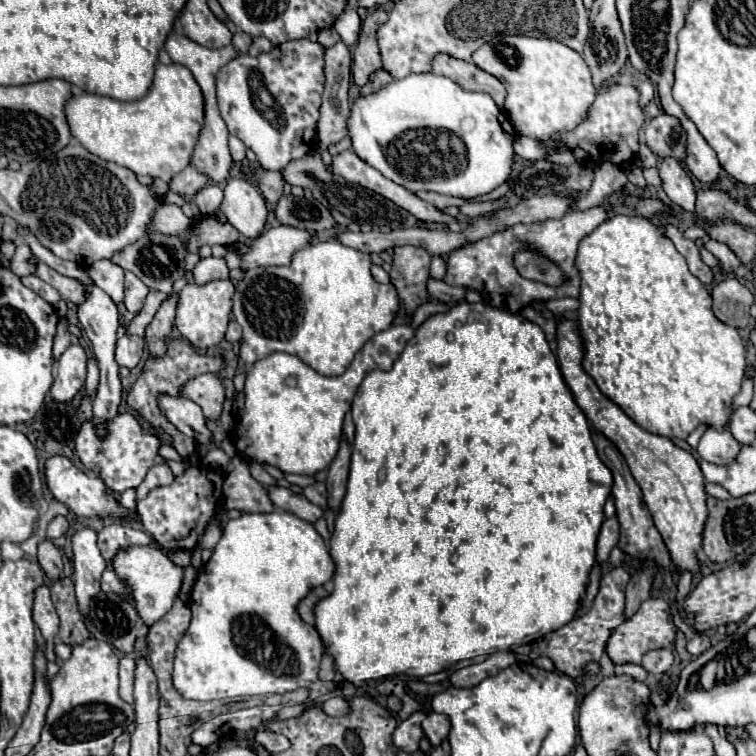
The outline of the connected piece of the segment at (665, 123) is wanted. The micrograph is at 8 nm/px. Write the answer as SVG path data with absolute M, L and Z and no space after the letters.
M658 114L644 126L644 140L656 156L686 160L686 134L680 122L668 114Z

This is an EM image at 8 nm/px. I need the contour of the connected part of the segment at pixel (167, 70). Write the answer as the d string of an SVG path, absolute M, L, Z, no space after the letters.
M156 64L156 74L148 94L134 102L78 92L66 102L70 134L102 160L170 182L192 158L194 144L204 120L204 98L192 72L182 64Z

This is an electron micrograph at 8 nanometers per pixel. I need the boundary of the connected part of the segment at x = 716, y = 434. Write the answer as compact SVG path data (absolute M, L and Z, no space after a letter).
M708 428L702 434L696 452L702 460L724 466L730 460L734 460L734 456L740 452L740 444L734 440L734 436L728 430Z

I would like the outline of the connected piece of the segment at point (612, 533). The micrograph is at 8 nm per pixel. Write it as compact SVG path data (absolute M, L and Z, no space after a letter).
M616 516L606 518L602 524L602 530L600 530L600 536L598 536L598 546L596 546L596 560L600 564L604 564L608 560L610 550L618 544L618 538L620 538L618 518Z

